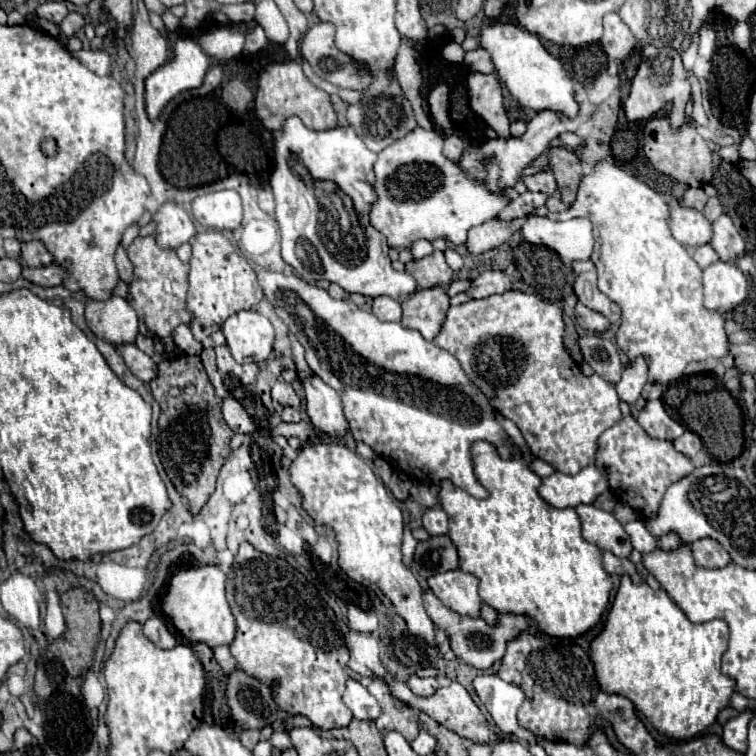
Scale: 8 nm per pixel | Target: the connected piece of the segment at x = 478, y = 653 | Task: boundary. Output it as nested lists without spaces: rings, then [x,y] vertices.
[[[432,590],[424,592],[424,608],[428,612],[428,616],[432,618],[432,622],[446,630],[450,646],[454,650],[454,654],[458,656],[458,660],[462,660],[464,664],[470,664],[478,670],[486,670],[490,668],[494,662],[502,660],[504,652],[506,652],[506,644],[514,638],[518,638],[524,630],[528,630],[532,626],[532,618],[528,616],[518,616],[518,614],[498,614],[498,622],[494,626],[488,626],[482,618],[472,618],[472,616],[462,616],[456,614],[454,610],[446,608],[434,594]]]

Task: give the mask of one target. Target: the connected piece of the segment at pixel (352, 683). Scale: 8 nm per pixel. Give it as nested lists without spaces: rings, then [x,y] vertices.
[[[350,678],[346,682],[344,702],[352,710],[356,720],[376,720],[380,716],[380,706],[376,698],[358,680]]]

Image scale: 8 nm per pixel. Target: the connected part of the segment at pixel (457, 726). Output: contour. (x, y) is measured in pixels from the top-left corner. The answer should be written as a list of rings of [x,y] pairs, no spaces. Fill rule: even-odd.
[[[398,680],[390,682],[388,686],[390,686],[392,694],[394,694],[398,700],[410,704],[412,708],[418,708],[418,710],[426,712],[426,714],[432,716],[438,724],[446,726],[448,730],[454,730],[456,734],[460,734],[460,736],[466,738],[466,740],[474,740],[474,742],[490,742],[490,744],[496,742],[496,740],[502,740],[496,732],[492,732],[492,728],[490,728],[490,724],[488,724],[484,712],[482,712],[480,706],[472,700],[472,696],[468,694],[468,690],[466,690],[462,684],[458,684],[458,682],[450,684],[448,688],[440,688],[434,696],[428,696],[428,698],[414,696],[414,694],[410,692],[410,688],[408,688],[404,682],[398,682]]]

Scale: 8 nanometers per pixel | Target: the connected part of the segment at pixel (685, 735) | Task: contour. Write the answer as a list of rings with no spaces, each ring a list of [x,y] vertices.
[[[622,576],[622,582],[620,582],[620,588],[616,592],[616,598],[612,602],[612,608],[606,616],[606,622],[602,626],[602,630],[592,638],[590,642],[590,656],[592,656],[592,662],[594,662],[594,670],[596,670],[596,680],[600,684],[600,688],[606,692],[606,694],[620,694],[620,696],[626,696],[634,702],[636,710],[640,714],[644,714],[644,718],[664,736],[668,738],[674,738],[674,740],[690,740],[698,734],[702,734],[718,716],[720,710],[724,710],[728,704],[730,704],[730,696],[734,694],[734,682],[722,674],[720,670],[720,660],[726,652],[726,646],[728,646],[728,624],[724,620],[710,620],[710,622],[702,622],[702,624],[694,624],[686,618],[686,614],[678,608],[678,604],[674,600],[670,600],[670,596],[666,594],[664,588],[660,590],[652,590],[646,582],[640,582],[640,584],[634,584],[628,576]]]

